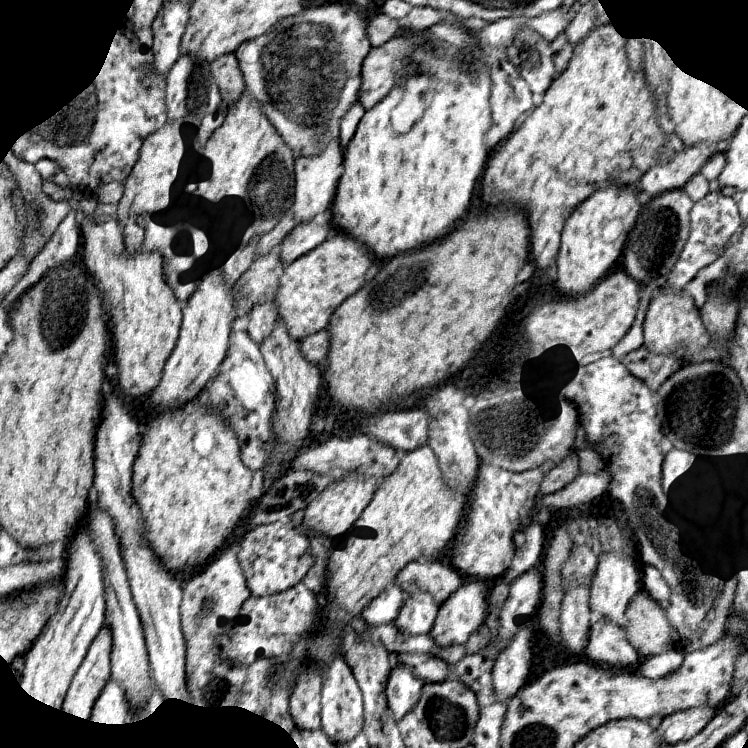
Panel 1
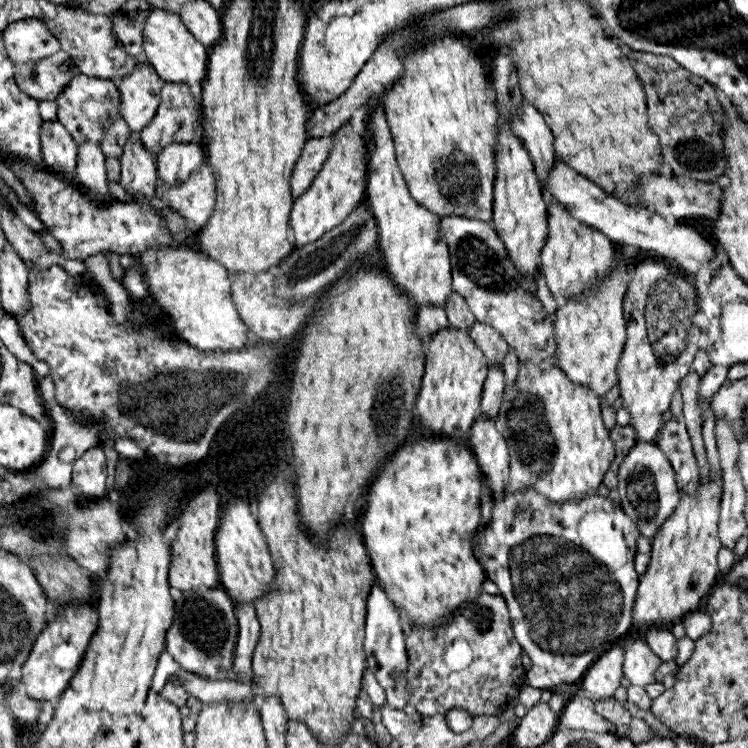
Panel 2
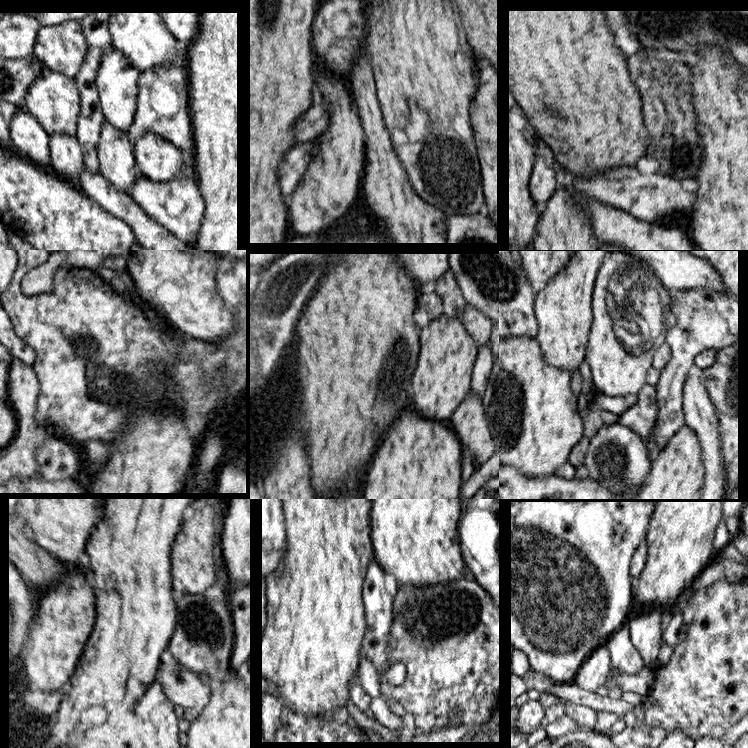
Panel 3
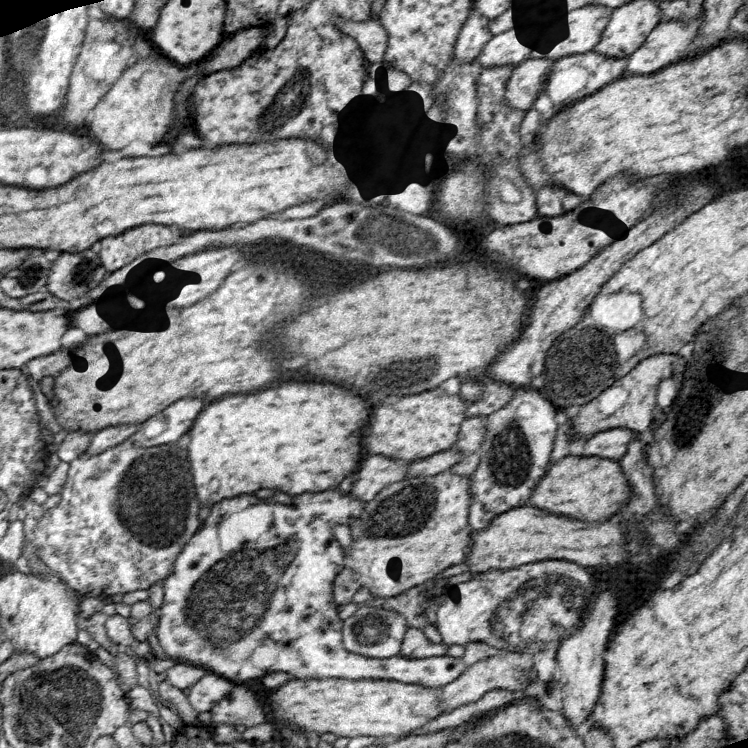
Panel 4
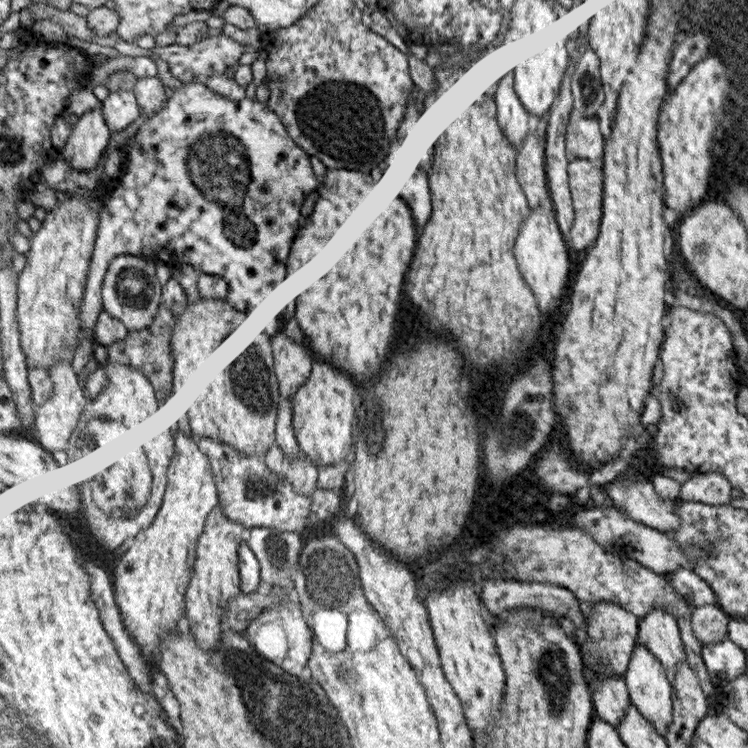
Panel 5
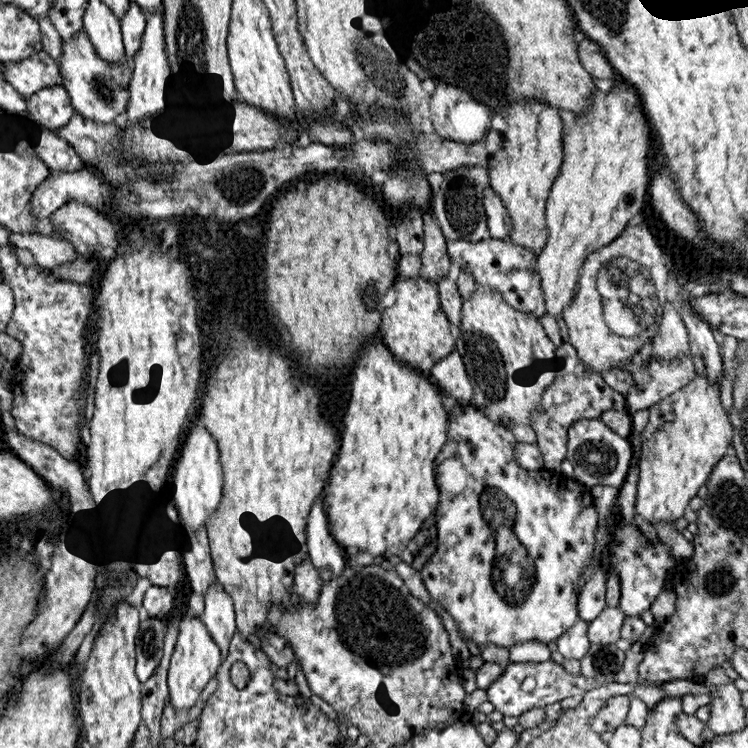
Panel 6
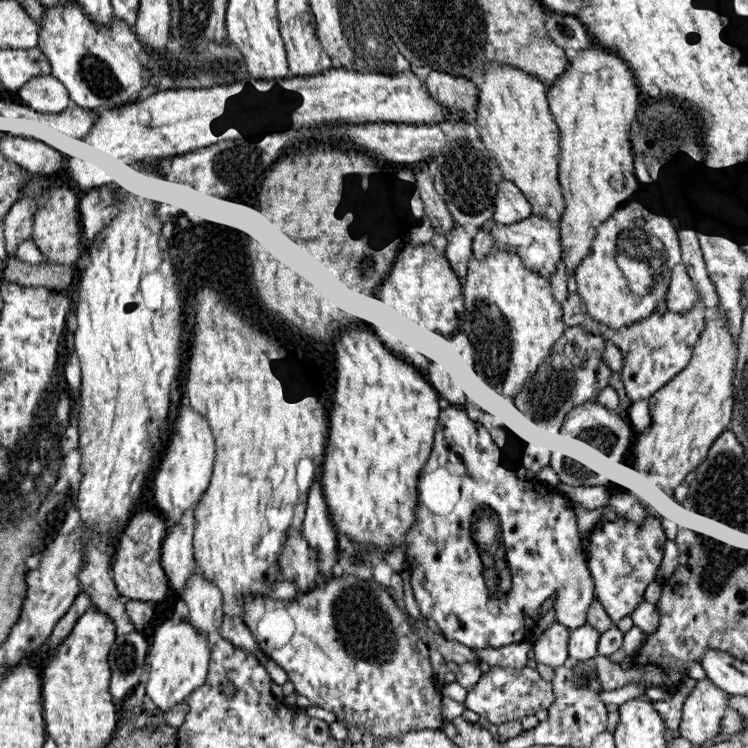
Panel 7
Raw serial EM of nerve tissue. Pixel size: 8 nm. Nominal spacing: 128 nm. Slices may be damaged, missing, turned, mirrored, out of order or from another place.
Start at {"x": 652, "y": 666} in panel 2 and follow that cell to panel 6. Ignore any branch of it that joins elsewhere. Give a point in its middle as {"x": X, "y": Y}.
{"x": 606, "y": 630}

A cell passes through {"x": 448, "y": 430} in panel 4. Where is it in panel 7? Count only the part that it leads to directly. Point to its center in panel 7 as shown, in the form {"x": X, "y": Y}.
{"x": 424, "y": 302}

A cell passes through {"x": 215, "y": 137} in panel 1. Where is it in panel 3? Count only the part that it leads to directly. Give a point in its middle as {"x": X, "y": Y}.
{"x": 525, "y": 408}

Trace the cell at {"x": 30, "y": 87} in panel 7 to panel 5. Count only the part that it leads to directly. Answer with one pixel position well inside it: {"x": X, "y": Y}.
{"x": 710, "y": 624}

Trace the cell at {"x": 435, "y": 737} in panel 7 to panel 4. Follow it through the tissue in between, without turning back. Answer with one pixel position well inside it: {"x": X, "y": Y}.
{"x": 39, "y": 614}

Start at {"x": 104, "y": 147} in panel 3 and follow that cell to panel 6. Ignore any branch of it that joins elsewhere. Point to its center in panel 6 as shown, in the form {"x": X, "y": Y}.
{"x": 99, "y": 91}

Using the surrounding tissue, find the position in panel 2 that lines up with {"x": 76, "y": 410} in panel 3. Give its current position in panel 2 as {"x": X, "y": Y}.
{"x": 91, "y": 417}

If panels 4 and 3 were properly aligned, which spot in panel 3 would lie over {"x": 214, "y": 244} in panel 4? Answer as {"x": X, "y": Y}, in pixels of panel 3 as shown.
{"x": 201, "y": 467}

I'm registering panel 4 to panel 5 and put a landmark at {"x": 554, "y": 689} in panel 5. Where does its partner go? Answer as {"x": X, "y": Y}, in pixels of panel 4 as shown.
{"x": 618, "y": 103}

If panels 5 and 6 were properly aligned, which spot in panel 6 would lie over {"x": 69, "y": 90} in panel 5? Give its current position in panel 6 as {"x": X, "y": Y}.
{"x": 662, "y": 645}

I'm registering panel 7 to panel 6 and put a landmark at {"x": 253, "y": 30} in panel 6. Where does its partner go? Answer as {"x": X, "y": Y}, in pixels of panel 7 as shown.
{"x": 267, "y": 10}

